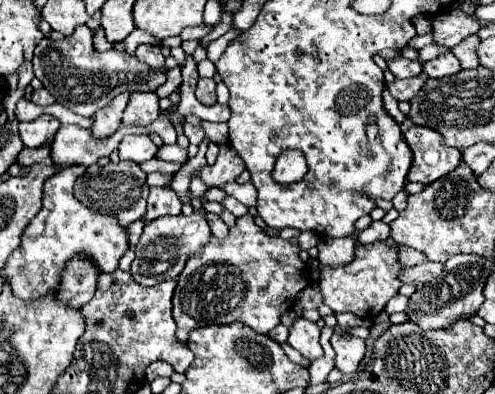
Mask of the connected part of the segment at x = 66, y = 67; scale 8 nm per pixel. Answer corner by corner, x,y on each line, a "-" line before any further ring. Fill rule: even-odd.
78,25
78,29
62,41
42,39
34,49
32,65
34,75
56,97
56,101
82,117
92,117
122,91
156,91
156,87
164,83
166,73
166,69
154,73
154,69
146,69
142,61
122,51
110,49
106,53
96,53
90,45
90,29
86,25

